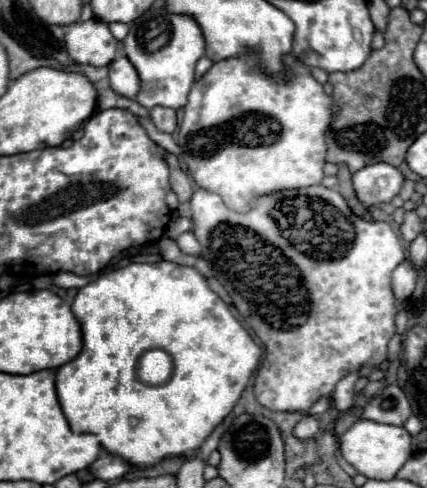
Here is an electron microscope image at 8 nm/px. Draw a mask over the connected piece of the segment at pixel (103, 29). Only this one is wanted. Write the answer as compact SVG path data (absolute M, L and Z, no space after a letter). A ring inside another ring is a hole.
M90 18L86 22L74 22L64 34L68 56L80 64L106 66L116 56L118 40L112 36L106 22Z

